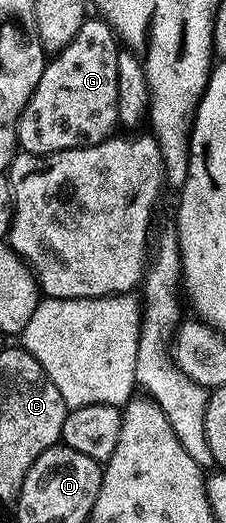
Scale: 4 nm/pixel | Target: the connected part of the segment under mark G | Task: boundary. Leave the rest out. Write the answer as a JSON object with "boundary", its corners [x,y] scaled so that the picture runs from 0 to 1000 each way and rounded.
{"boundary":[[[434,33],[385,34],[319,71],[314,82],[208,119],[159,170],[80,226],[80,277],[97,289],[133,289],[146,296],[226,296],[235,289],[398,281],[412,273],[451,273],[509,256],[504,241],[518,245],[531,235],[513,147],[513,109],[531,90],[527,84],[504,84],[504,73],[513,67],[482,44]]]}

